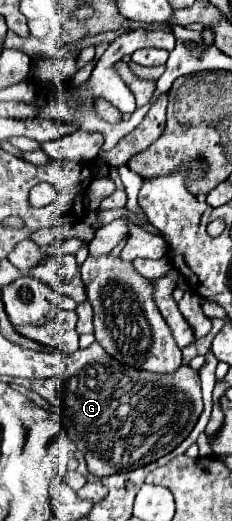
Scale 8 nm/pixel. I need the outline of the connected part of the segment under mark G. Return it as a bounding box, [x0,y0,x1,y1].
[29,342,203,476]

